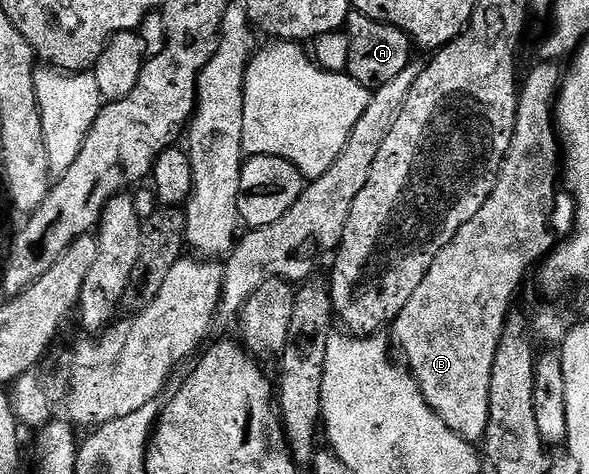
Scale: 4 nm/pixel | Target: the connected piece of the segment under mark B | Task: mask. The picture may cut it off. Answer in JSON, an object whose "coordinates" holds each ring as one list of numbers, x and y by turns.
{"coordinates":[[556,62,537,65,519,85,514,138,486,206,482,206,482,210,478,210,478,214,474,214,474,218,454,234,442,254,434,258,434,266,426,270,426,278,422,278,410,302,402,306,390,325,391,343,397,353,400,351,404,355,403,363,419,382,420,393,428,405,438,413,442,422,446,422,446,426,450,426,450,430,469,442,483,441,486,434,490,418,490,374,494,370,494,354,498,354,498,342,510,311,508,303,519,290,528,267,532,263,535,265,550,248,548,223,556,208,556,180,558,184,562,176,562,141,554,123,554,105,560,91,562,68]]}

